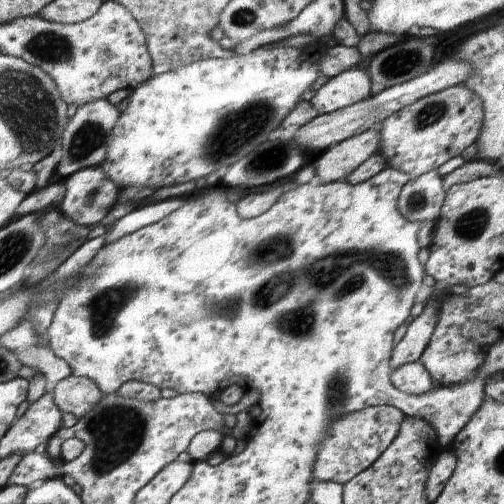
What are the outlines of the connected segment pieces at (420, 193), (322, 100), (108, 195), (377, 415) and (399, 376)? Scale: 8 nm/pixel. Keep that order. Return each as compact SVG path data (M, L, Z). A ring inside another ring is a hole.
M438 169L409 180L399 194L398 212L408 222L436 221L448 194L442 188L442 180Z
M359 68L348 69L318 88L309 102L322 115L349 107L372 94L373 84L369 73Z
M88 167L65 180L61 212L80 225L101 223L117 204L120 191L100 167Z
M388 405L366 407L364 410L342 416L340 420L334 422L333 430L322 443L314 479L319 483L334 482L341 485L348 483L356 474L365 471L382 456L382 452L400 434L401 424L405 419L406 415L402 409Z
M418 361L396 368L392 374L392 381L398 389L402 389L402 392L418 396L432 391L436 386L429 369Z

